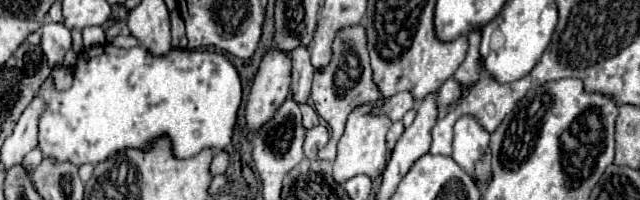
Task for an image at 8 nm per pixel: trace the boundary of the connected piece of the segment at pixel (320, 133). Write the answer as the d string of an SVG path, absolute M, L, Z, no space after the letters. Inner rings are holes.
M319 124L315 128L311 128L311 132L307 132L305 136L305 144L303 144L303 152L309 160L317 160L317 152L329 142L329 130L325 124Z

